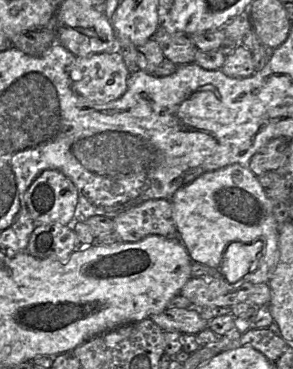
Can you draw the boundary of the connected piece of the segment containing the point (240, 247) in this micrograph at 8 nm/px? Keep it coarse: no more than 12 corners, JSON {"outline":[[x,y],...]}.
{"outline":[[231,242],[219,271],[236,283],[257,263],[262,242]]}

